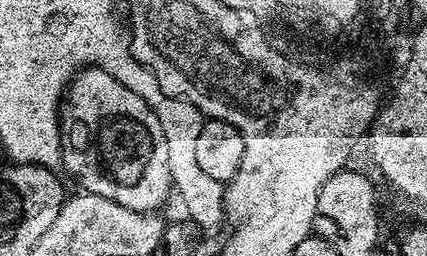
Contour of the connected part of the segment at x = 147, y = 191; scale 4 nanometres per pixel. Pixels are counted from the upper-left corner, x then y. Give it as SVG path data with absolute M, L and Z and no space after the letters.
M98 65L86 67L71 79L71 85L67 87L65 101L61 106L61 144L63 145L62 165L80 182L82 189L88 194L100 194L105 200L113 200L133 212L150 214L158 211L158 206L167 202L167 197L172 197L171 184L171 157L165 136L161 132L161 124L137 96L137 92L125 88L121 80L117 80L108 70Z

